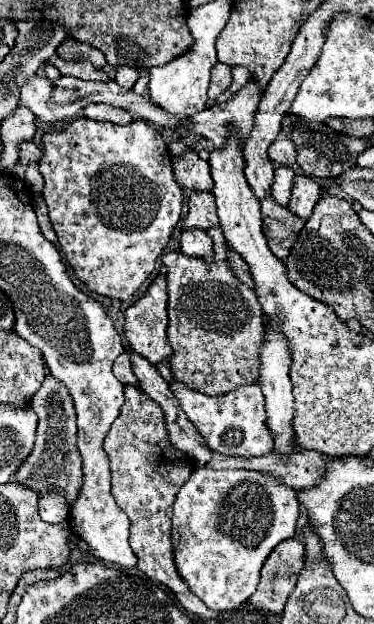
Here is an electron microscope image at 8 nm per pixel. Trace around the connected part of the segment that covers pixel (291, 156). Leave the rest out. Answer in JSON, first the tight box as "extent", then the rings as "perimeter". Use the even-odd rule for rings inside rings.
{"extent":[269,138,297,166],"perimeter":[[[287,138],[287,140],[275,140],[275,144],[271,144],[271,152],[269,158],[277,164],[285,164],[285,166],[293,166],[297,160],[297,148],[295,144]]]}

